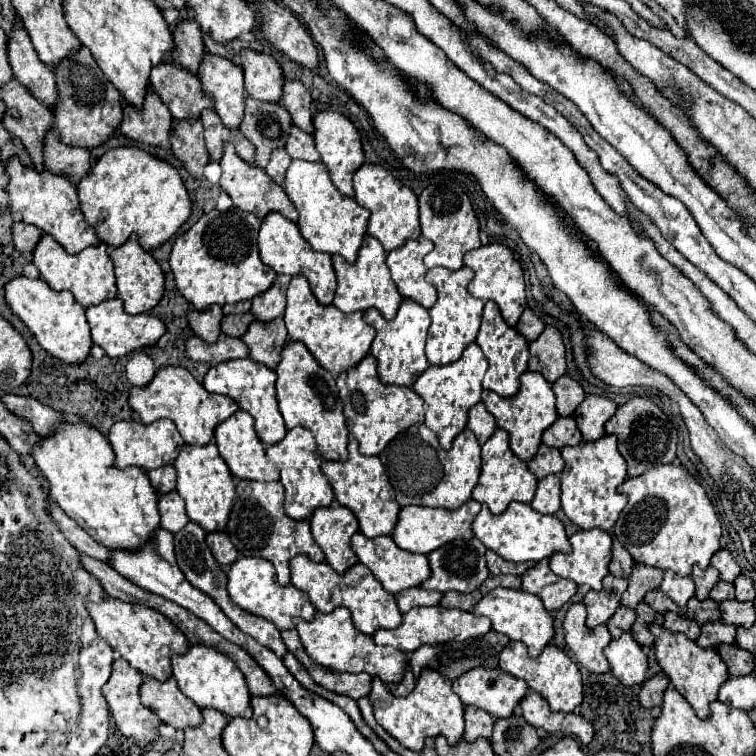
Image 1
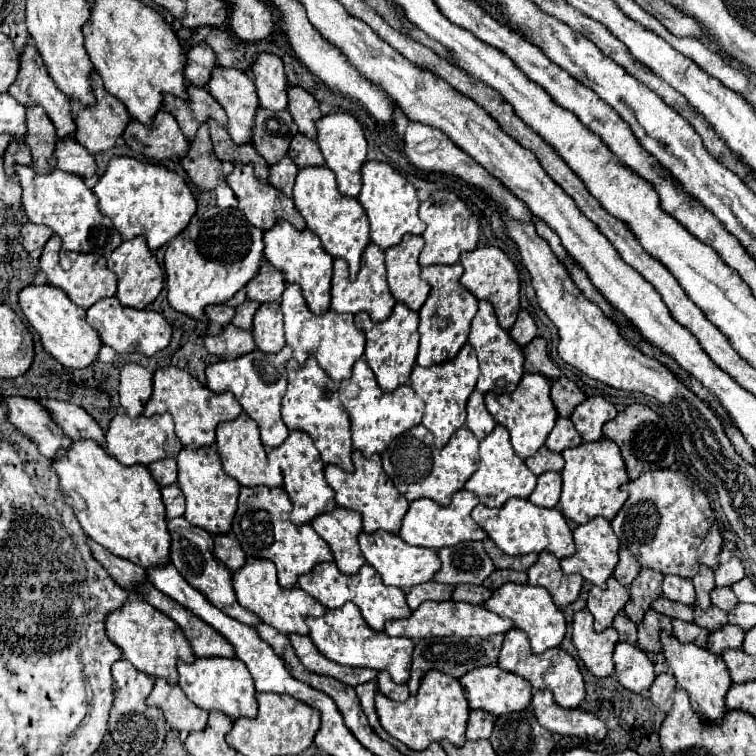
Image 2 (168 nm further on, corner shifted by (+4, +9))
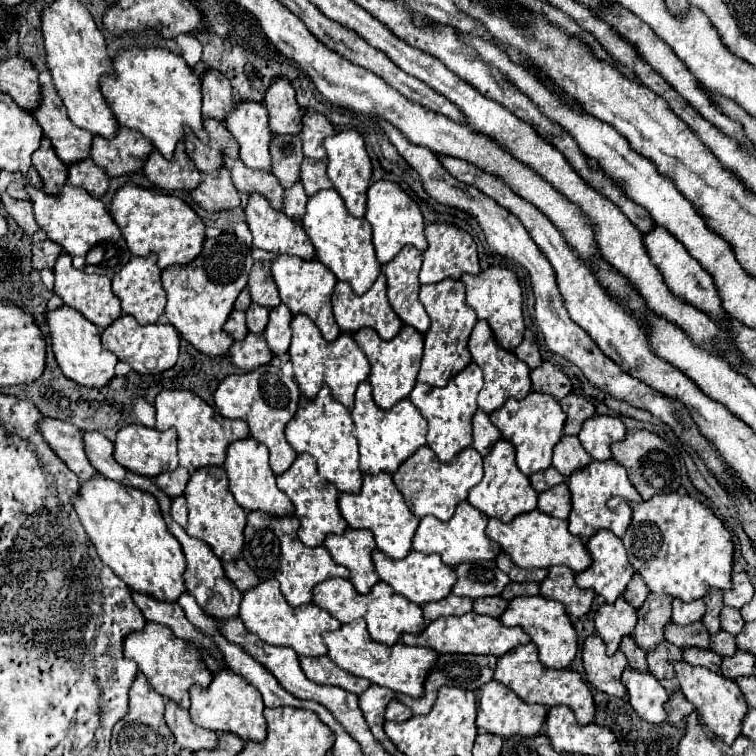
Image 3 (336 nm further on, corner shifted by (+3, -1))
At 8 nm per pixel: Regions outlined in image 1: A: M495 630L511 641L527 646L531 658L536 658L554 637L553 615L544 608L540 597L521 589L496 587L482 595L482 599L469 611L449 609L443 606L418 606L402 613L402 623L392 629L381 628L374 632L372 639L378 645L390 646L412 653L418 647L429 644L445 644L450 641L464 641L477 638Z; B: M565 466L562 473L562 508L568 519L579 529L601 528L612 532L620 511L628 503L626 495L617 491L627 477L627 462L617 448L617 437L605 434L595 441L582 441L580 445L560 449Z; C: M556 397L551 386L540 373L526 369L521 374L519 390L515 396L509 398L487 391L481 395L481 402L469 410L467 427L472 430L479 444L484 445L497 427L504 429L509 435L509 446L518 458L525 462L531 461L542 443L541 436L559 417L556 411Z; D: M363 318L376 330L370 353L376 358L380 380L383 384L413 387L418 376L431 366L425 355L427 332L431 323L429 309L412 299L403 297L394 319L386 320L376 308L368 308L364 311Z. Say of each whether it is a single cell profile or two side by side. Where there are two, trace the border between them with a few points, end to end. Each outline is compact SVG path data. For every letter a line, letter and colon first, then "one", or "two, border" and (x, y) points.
A: two, border (469, 611), (478, 616), (485, 616), (489, 620), (491, 628)
B: one
C: two, border (481, 401), (495, 420), (497, 426)
D: one

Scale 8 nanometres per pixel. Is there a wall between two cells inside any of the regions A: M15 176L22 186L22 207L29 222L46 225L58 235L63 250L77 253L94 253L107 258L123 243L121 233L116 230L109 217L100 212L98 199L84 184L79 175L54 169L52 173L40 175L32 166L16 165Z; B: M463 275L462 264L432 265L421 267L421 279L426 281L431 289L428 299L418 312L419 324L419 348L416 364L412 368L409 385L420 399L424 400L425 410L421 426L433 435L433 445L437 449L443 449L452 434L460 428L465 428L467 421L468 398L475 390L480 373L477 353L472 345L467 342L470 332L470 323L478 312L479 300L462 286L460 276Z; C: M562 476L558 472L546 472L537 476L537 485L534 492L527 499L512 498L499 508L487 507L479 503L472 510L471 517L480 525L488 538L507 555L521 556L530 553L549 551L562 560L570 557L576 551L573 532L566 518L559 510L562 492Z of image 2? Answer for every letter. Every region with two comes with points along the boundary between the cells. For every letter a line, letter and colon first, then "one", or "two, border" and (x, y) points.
A: one
B: two, border (466, 341), (457, 353), (448, 360), (429, 366), (416, 364)
C: two, border (529, 498), (531, 502), (539, 506), (557, 507)

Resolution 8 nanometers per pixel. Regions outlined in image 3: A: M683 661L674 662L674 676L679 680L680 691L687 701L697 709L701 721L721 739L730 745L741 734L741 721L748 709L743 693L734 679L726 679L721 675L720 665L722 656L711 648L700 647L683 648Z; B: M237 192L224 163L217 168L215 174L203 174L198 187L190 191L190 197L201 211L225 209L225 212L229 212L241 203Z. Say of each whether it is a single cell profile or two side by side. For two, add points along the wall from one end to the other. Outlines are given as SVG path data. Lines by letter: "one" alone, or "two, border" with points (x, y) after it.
A: two, border (683, 661), (685, 660), (694, 665), (706, 666), (711, 670), (719, 672)
B: one

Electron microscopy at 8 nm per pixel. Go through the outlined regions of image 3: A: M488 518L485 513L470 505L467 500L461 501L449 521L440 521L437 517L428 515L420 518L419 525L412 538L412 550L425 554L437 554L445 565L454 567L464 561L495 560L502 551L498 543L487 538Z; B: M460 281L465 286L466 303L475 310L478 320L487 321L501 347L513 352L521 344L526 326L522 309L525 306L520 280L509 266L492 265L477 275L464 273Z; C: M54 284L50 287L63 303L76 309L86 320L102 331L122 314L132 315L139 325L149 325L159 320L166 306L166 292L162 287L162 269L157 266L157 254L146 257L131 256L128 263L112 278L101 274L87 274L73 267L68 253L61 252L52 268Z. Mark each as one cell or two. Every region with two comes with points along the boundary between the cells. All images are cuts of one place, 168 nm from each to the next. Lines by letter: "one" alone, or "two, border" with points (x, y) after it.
A: one
B: one
C: two, border (112, 278), (111, 290), (119, 301), (122, 313)

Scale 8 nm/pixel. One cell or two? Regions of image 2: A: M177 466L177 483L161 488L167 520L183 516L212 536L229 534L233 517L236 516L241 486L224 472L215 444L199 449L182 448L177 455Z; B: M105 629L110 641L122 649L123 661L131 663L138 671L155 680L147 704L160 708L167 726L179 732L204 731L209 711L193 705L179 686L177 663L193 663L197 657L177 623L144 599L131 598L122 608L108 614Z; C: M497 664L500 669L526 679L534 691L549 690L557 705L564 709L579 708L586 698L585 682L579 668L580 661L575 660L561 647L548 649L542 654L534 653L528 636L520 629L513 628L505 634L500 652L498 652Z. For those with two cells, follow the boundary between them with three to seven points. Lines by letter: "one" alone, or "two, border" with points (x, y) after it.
A: two, border (177, 483), (184, 498), (183, 515)
B: two, border (154, 679), (156, 677), (165, 678), (178, 686)
C: one

